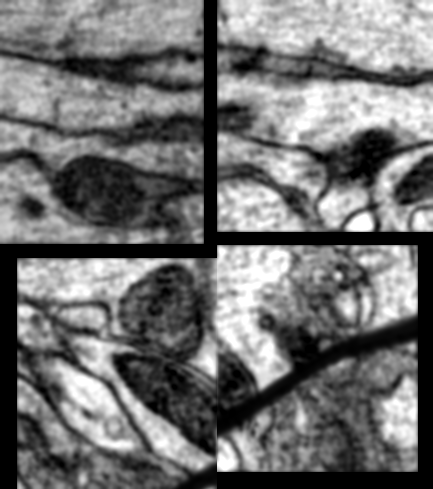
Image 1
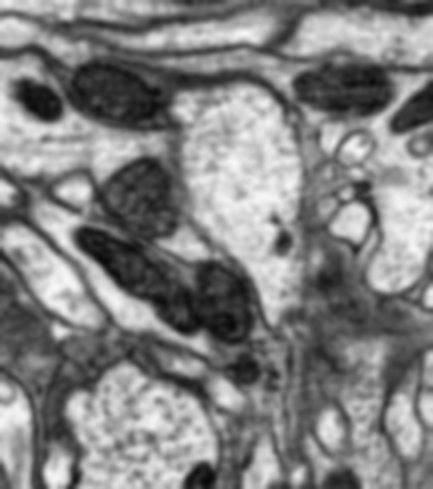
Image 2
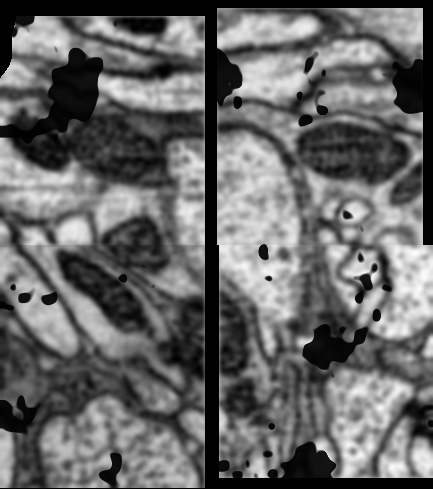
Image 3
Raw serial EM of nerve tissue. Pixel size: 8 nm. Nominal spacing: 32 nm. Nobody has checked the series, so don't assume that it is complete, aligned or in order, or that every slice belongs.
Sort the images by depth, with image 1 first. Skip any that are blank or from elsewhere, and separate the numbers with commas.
1, 2, 3

